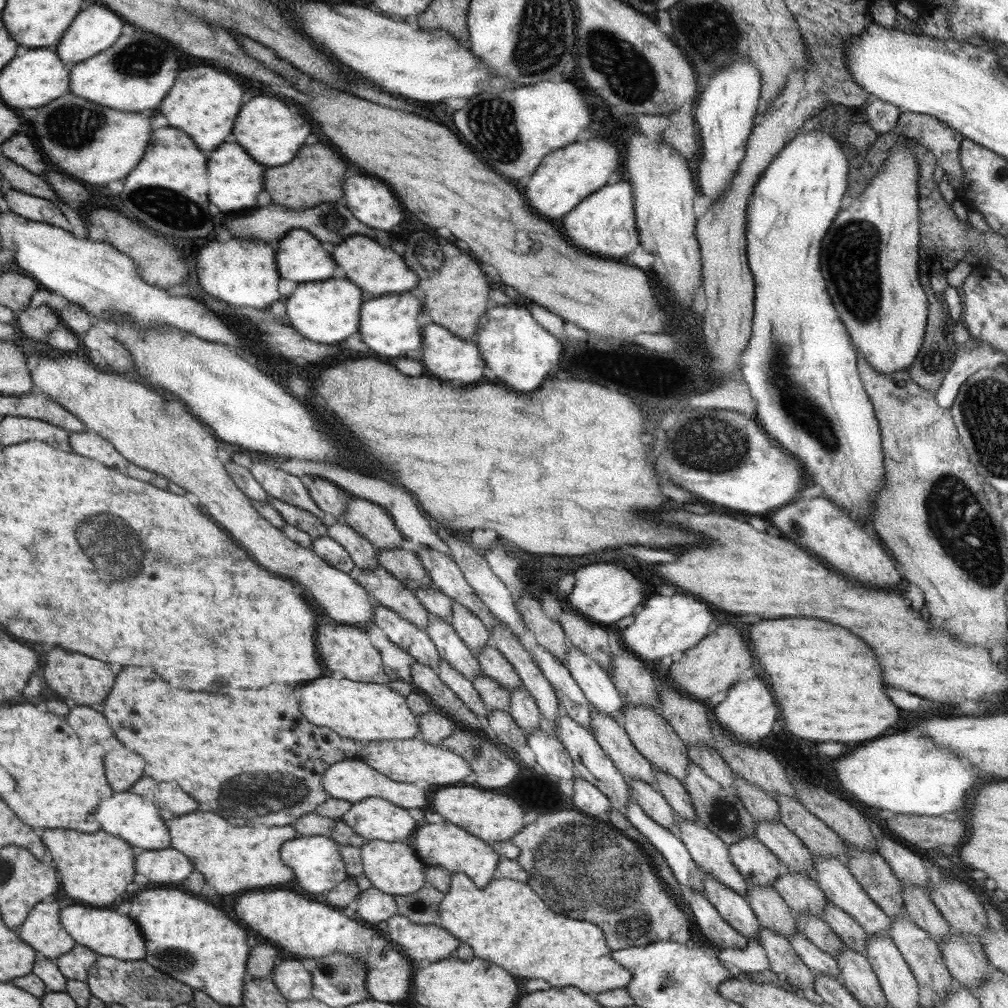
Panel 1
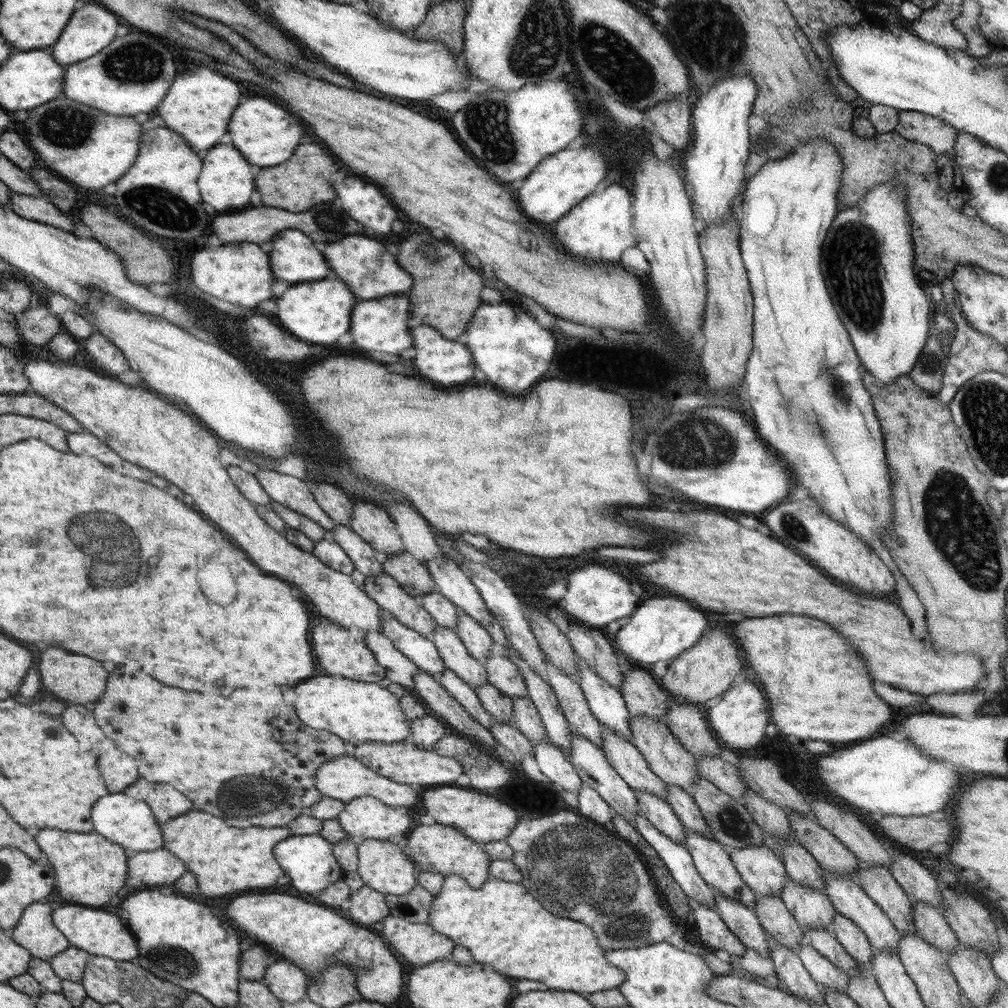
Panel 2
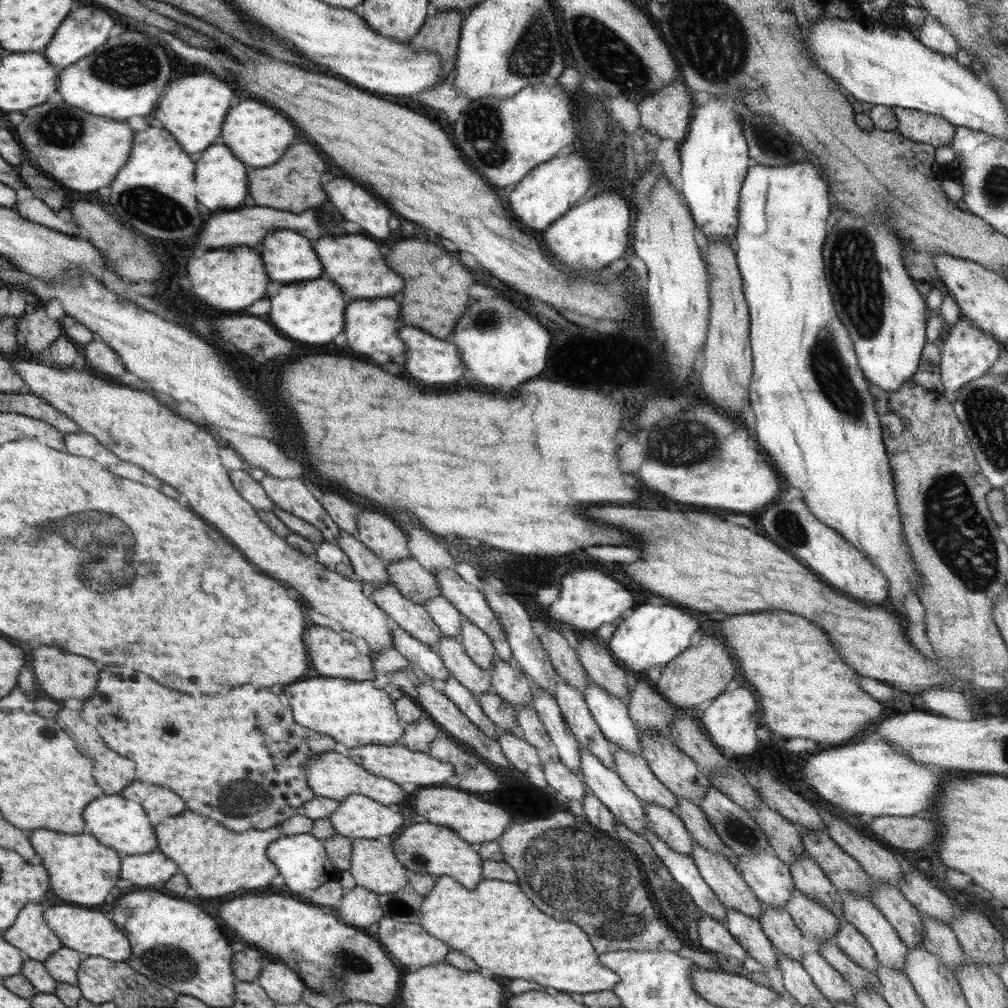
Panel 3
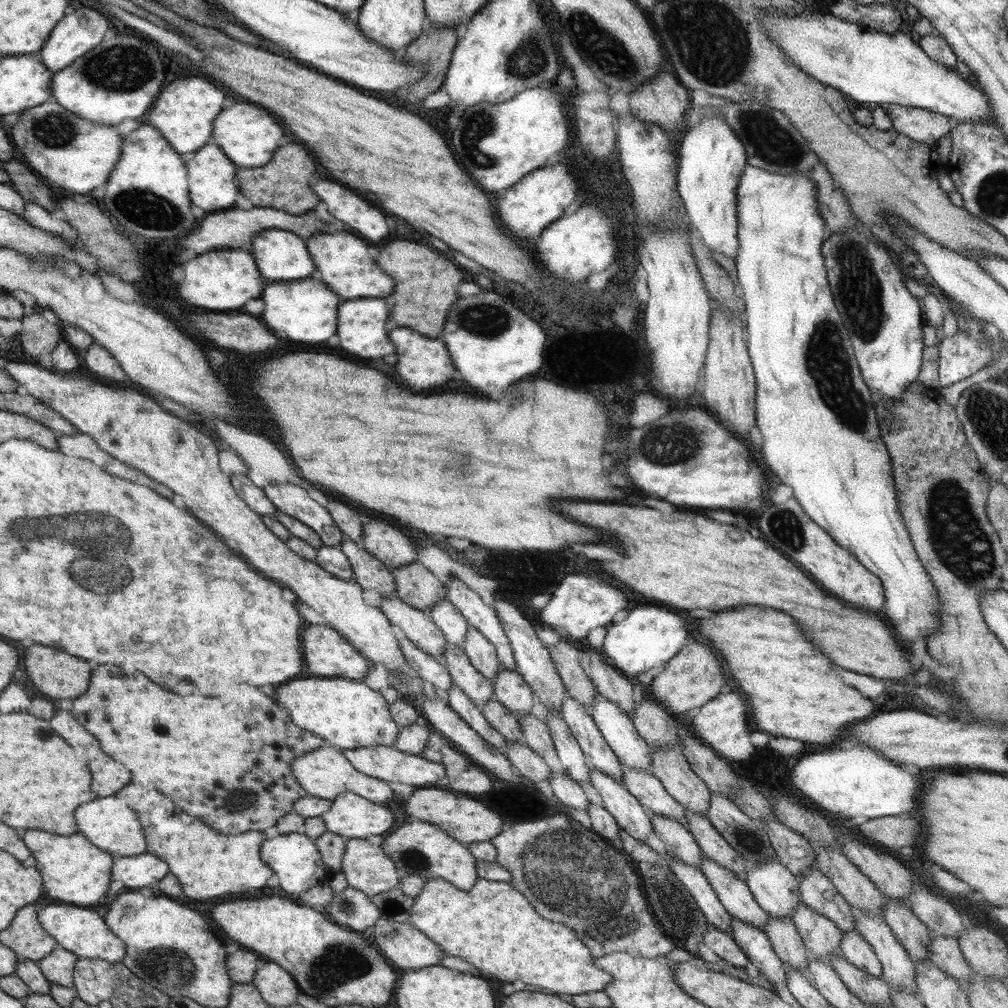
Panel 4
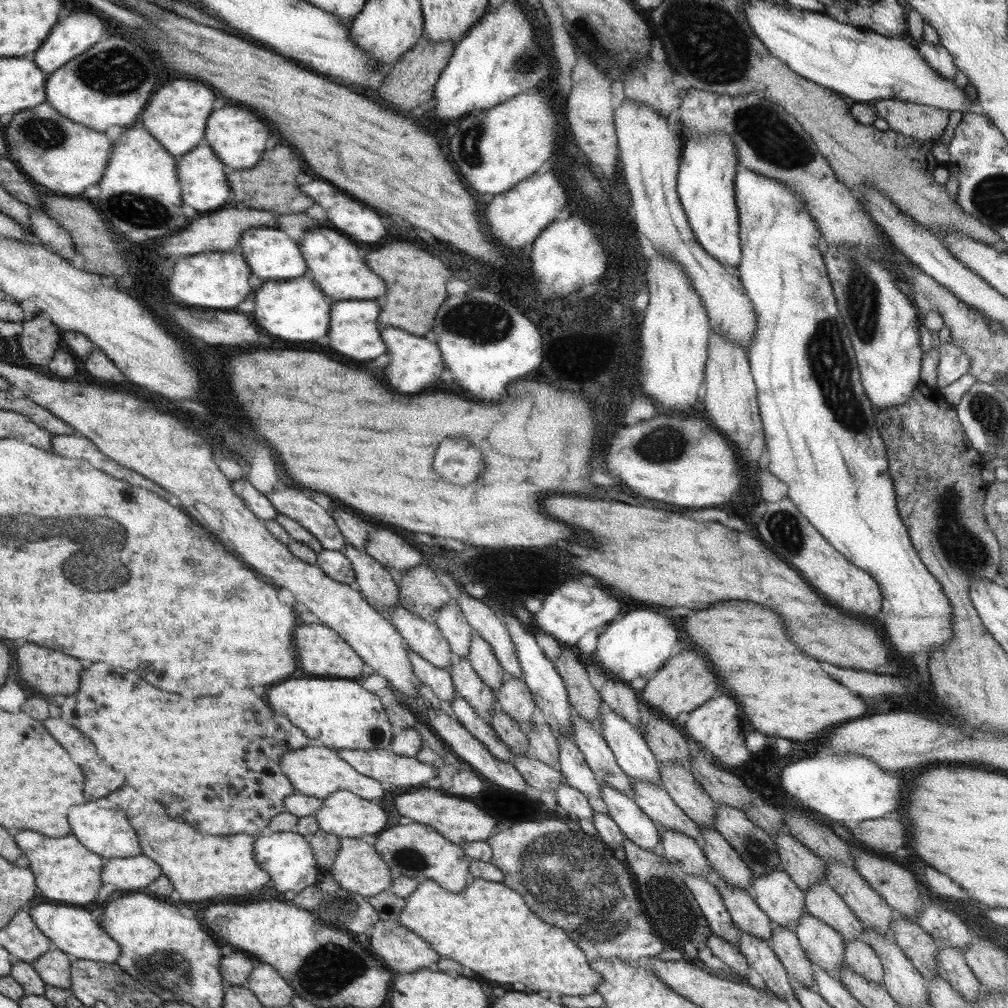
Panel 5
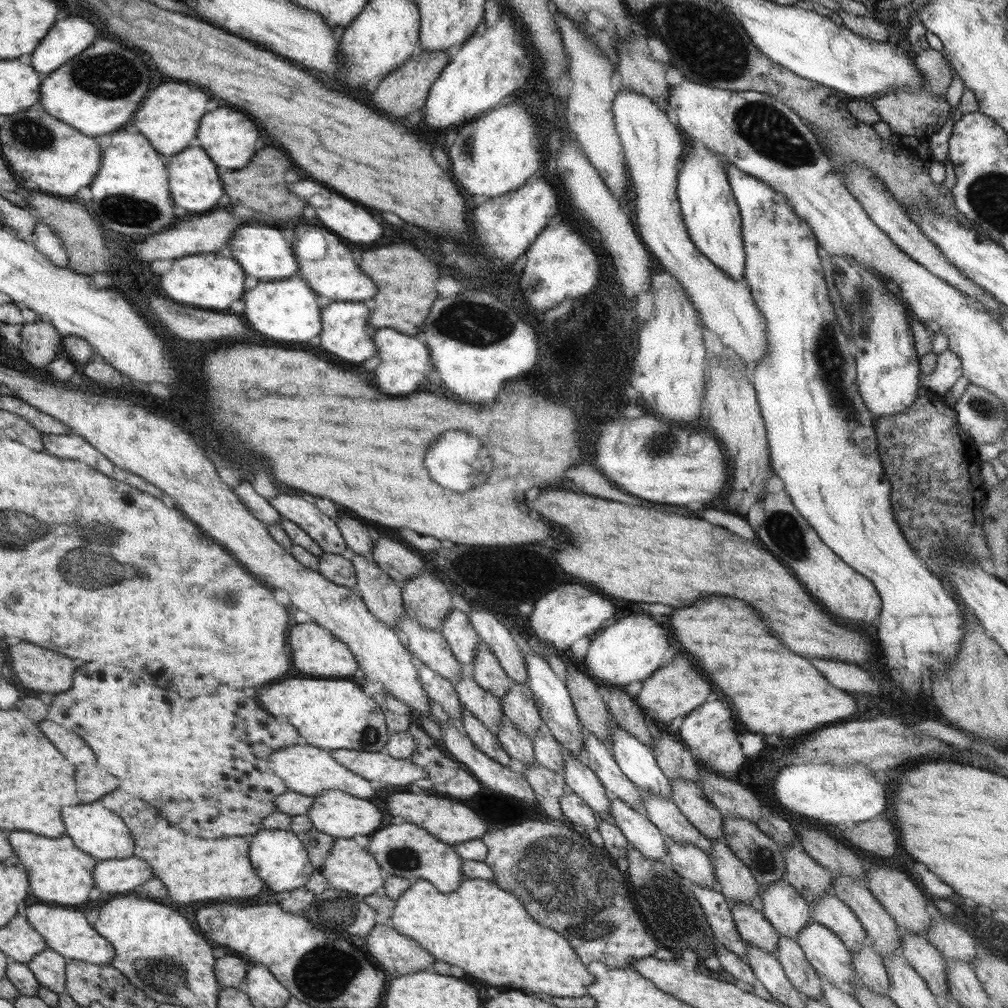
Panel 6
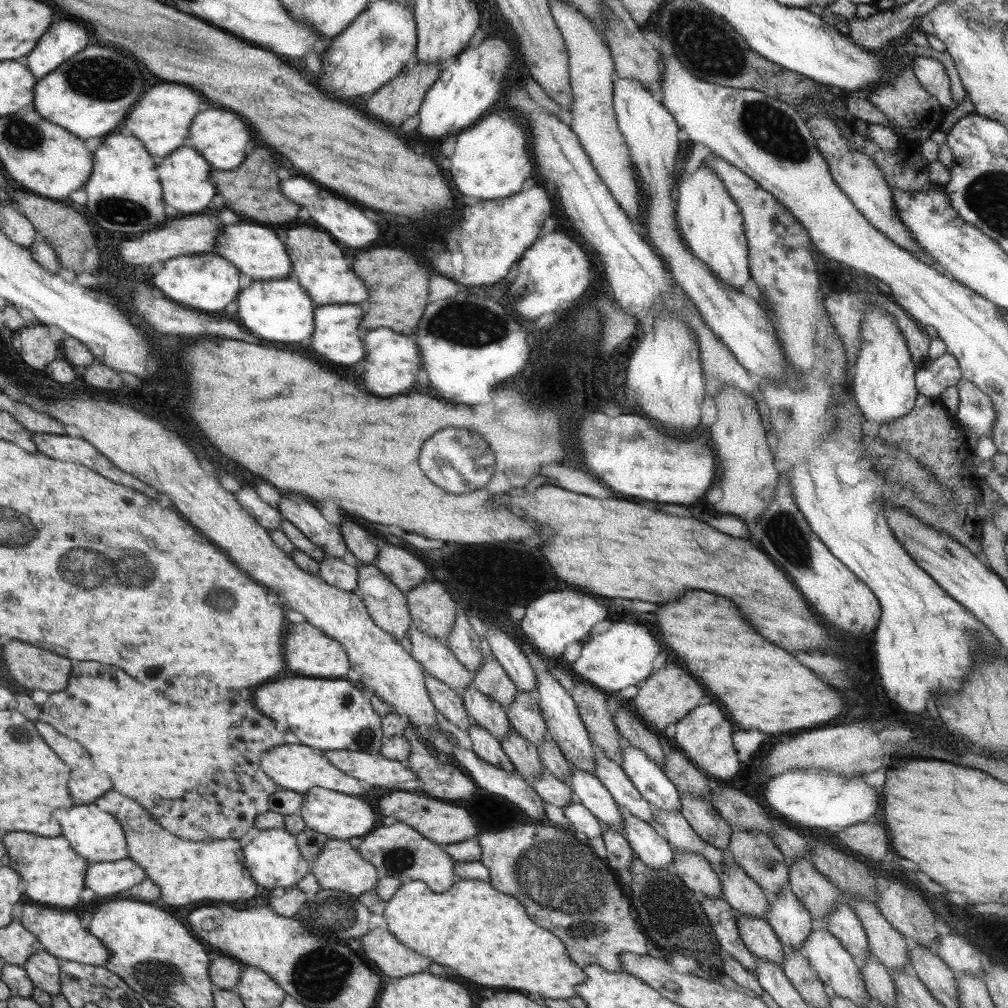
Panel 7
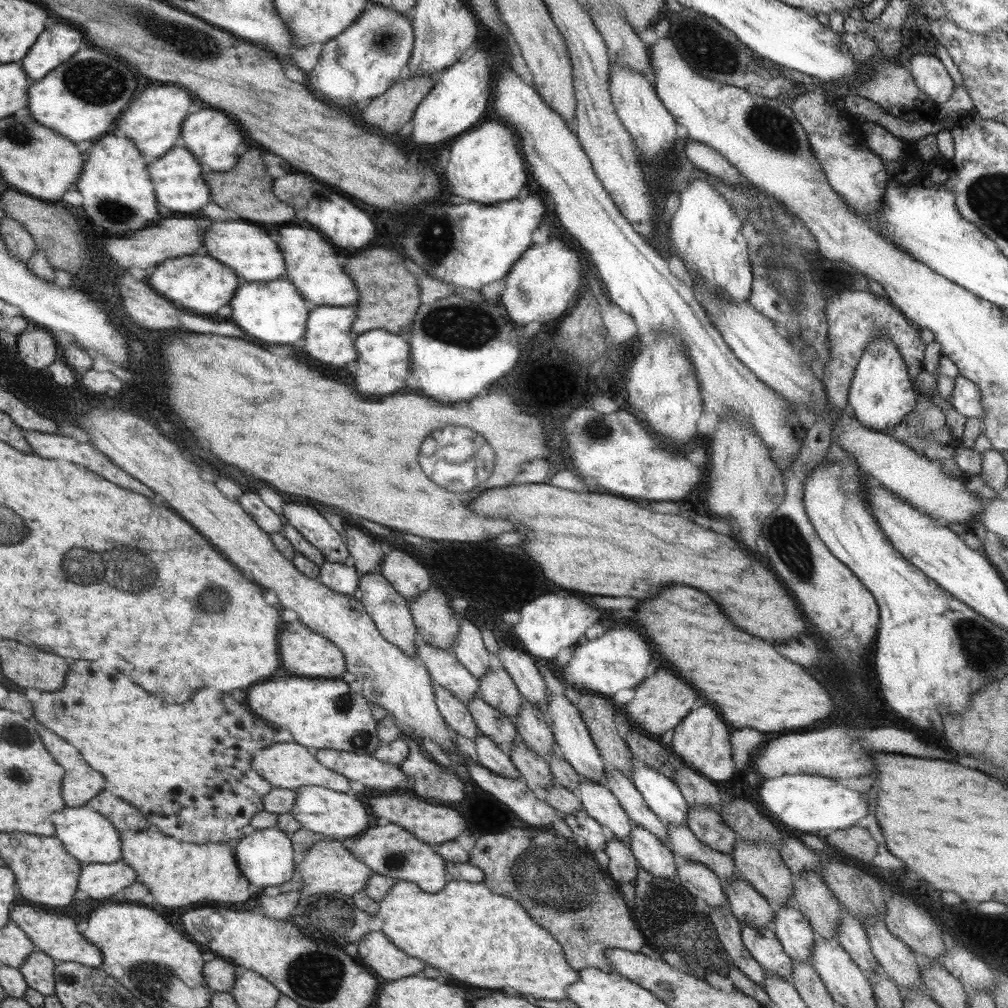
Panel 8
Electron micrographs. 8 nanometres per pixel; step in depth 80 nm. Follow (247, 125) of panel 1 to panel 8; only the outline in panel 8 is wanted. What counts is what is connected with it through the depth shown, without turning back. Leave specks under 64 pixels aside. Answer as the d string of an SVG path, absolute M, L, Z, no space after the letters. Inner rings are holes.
M202 108L187 116L182 126L181 145L187 148L202 164L203 170L214 172L228 172L234 168L238 158L238 144L244 142L244 136L240 134L238 124L228 118L227 114L222 114L218 110L208 110Z

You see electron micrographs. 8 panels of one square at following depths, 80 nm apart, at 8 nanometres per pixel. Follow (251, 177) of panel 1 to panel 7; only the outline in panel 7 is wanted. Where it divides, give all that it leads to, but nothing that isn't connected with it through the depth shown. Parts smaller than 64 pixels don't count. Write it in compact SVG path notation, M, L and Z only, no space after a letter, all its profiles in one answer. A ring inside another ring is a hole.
M187 143L181 146L174 153L157 160L157 168L159 171L160 181L164 192L164 201L168 206L179 210L188 215L204 213L204 208L212 202L212 198L216 196L216 184L212 184L210 177L211 164L208 164L206 157L202 155L191 144Z

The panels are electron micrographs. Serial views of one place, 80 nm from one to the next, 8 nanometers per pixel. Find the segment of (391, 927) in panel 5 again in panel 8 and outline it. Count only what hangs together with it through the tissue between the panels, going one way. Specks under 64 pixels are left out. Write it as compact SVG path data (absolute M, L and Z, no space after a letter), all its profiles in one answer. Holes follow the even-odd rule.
M372 931L357 943L358 955L362 964L371 968L386 982L418 976L426 964L416 957L402 952L391 940L380 931Z

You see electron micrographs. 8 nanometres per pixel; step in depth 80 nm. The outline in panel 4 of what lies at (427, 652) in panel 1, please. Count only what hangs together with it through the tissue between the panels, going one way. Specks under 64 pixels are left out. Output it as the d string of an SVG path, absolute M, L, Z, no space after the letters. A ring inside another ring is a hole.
M406 637L400 638L401 648L405 654L408 664L415 671L415 675L428 680L435 688L448 690L453 685L452 677L443 662L422 652L417 646Z

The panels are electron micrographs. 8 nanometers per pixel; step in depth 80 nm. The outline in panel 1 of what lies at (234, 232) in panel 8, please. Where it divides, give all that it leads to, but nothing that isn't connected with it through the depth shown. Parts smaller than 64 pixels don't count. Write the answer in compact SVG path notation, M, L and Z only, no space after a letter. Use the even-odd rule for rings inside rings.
M290 230L278 242L279 272L286 280L311 283L332 278L338 267L330 248L306 230Z

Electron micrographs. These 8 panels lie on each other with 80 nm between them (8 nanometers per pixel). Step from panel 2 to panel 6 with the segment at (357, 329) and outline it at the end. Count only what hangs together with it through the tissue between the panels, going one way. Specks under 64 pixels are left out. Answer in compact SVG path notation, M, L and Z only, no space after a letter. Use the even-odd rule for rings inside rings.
M336 302L322 308L322 338L320 348L336 360L358 364L365 362L372 356L377 356L374 333L376 327L370 324L372 308L367 302Z

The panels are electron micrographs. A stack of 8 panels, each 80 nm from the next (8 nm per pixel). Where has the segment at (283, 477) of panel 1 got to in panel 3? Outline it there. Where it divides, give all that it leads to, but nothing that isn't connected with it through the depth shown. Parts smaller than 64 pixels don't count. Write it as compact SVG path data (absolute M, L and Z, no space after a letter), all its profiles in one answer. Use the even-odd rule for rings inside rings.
M265 476L259 483L275 506L294 513L296 517L308 521L308 524L315 525L323 533L324 541L335 543L342 530L327 514L320 501L308 491L302 479L282 480Z

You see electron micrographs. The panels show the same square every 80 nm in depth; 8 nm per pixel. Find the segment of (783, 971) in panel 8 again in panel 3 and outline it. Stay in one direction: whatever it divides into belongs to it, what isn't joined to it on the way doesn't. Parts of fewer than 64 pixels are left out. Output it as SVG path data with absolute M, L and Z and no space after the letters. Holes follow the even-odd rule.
M696 842L692 844L692 857L702 878L725 908L759 919L765 911L764 904L746 884L738 868L726 857L712 853Z

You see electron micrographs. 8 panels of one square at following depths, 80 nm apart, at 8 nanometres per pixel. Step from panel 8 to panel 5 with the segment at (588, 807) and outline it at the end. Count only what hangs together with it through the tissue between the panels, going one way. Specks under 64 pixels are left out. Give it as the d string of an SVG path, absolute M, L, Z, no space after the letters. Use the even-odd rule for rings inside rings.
M558 735L556 740L559 743L559 762L561 765L559 772L567 779L567 783L587 797L599 796L602 798L601 784L586 765L584 755L574 740L566 735Z

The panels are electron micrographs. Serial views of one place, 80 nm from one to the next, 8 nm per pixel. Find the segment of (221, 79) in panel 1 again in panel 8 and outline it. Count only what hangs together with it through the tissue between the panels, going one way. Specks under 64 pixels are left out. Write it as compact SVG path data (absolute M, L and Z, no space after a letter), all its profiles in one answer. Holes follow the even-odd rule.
M154 84L140 92L136 100L128 106L128 112L122 112L116 120L116 126L134 142L136 148L148 160L159 159L167 154L171 148L181 145L182 126L187 119L188 106L192 104L192 96L178 88L166 84Z

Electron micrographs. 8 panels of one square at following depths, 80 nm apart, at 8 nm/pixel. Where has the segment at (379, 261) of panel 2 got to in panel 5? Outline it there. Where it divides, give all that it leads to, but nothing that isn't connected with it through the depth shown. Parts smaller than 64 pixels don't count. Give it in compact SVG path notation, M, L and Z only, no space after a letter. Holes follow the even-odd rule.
M312 228L302 236L300 246L309 266L306 275L319 285L328 299L336 302L338 300L379 300L386 294L384 280L380 280L374 272L370 272L370 268L364 262L366 250L360 250L360 246L356 246L346 236L328 228Z

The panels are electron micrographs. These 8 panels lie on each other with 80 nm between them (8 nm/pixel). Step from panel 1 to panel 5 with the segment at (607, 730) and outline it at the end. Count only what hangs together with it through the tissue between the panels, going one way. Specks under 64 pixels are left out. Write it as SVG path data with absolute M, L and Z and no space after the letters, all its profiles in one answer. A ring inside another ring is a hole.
M635 779L630 780L633 788L630 798L646 816L666 830L675 830L693 837L700 847L704 847L700 827L691 818L688 818L688 815L672 800L662 786Z

